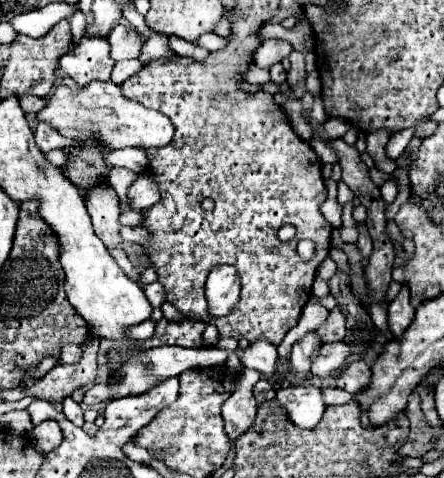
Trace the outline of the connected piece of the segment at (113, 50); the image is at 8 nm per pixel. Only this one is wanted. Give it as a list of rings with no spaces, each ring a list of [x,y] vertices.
[[[116,26],[110,34],[108,34],[108,42],[110,42],[110,54],[112,60],[126,60],[126,58],[138,58],[140,56],[140,48],[142,48],[142,38],[136,34],[136,30],[126,32],[122,30],[122,26]]]

